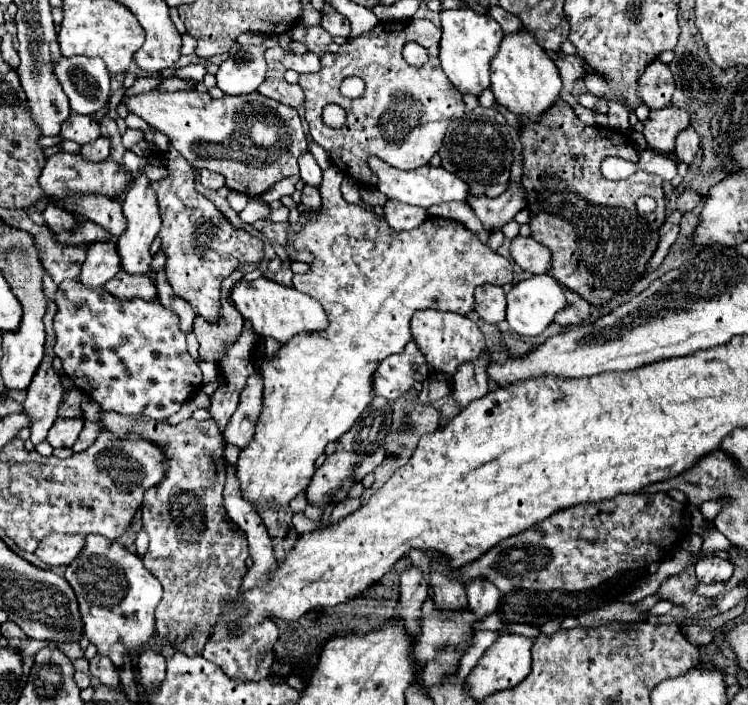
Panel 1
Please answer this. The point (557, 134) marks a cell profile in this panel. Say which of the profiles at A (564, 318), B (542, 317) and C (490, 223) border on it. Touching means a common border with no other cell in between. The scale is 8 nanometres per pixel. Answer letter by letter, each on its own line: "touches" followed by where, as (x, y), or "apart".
A: touches (580, 296)
B: touches (556, 280)
C: touches (525, 191)

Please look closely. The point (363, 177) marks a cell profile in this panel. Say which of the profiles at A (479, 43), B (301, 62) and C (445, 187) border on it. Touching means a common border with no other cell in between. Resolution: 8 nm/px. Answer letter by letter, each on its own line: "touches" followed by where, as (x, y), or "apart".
A: touches (442, 67)
B: touches (313, 72)
C: touches (388, 164)

